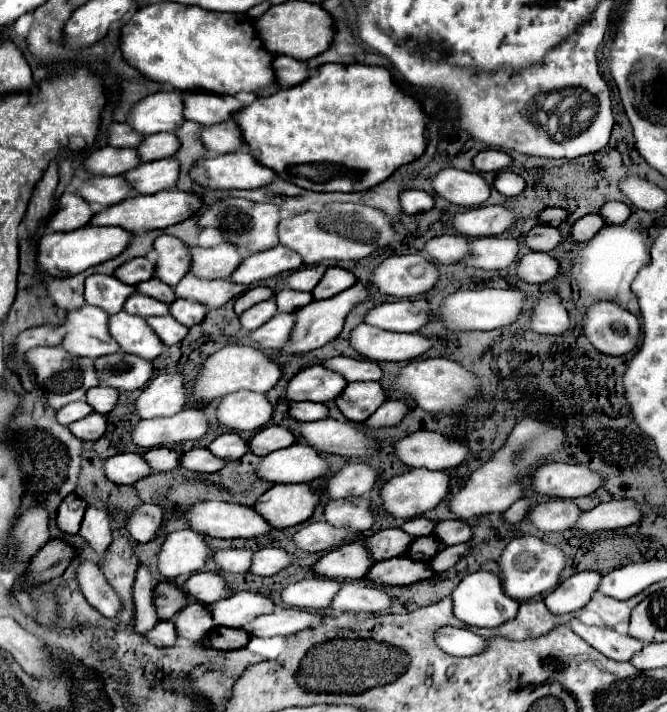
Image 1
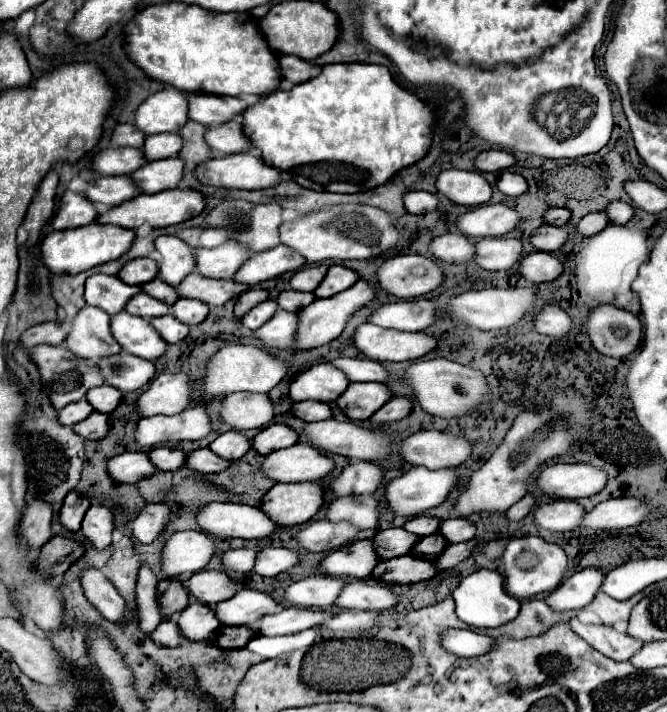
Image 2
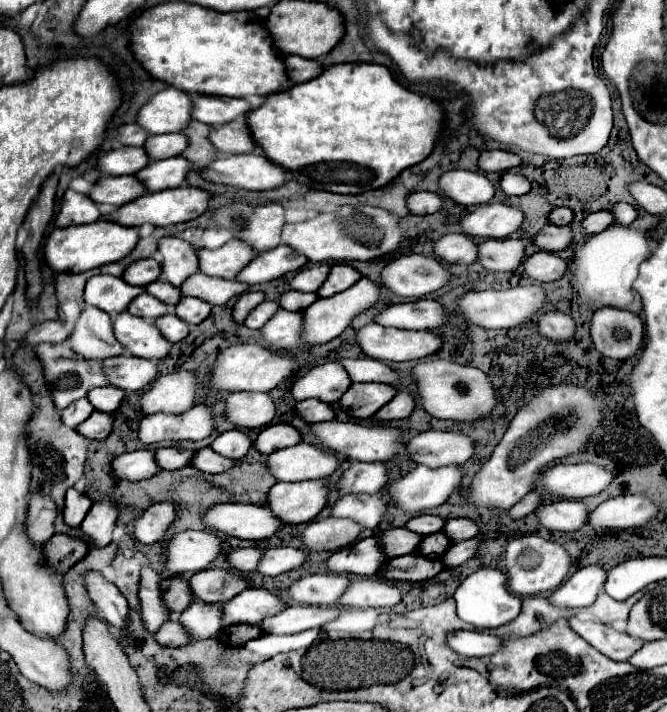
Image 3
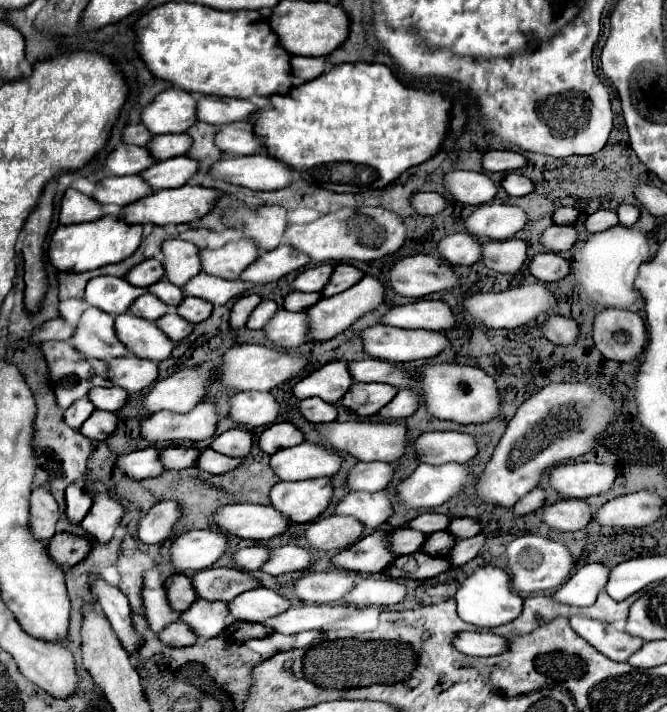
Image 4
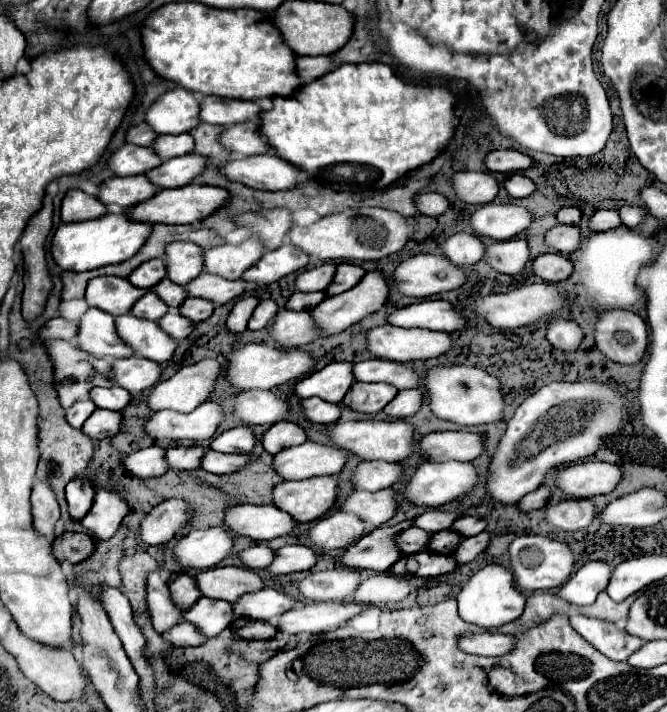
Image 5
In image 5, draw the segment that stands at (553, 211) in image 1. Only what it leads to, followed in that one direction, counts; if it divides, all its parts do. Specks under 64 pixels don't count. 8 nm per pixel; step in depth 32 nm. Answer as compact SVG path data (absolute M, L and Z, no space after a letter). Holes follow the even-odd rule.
M560 208L556 212L556 220L558 224L578 224L580 222L580 210L578 208ZM570 220L578 220L578 222L570 222Z

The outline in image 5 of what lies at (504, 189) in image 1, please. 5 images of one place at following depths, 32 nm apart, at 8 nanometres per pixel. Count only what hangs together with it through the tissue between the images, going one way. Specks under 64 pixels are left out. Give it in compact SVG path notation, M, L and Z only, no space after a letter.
M512 174L512 176L504 182L504 186L506 186L508 194L514 196L514 198L526 198L526 196L530 196L530 194L536 190L534 182L532 182L530 178L522 176L522 174Z

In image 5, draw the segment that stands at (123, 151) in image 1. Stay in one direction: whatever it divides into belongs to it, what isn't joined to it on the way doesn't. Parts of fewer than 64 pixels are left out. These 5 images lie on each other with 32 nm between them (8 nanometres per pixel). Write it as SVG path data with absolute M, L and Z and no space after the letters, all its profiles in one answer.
M124 144L110 156L108 168L116 176L134 176L134 174L146 174L148 170L156 168L160 162L162 160L156 156L152 148Z

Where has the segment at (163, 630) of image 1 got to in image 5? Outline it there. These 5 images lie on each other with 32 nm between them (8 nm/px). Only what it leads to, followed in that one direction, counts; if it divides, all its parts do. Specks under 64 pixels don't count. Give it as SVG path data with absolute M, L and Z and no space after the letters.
M178 622L168 632L162 632L162 638L172 646L198 646L206 638L188 622Z

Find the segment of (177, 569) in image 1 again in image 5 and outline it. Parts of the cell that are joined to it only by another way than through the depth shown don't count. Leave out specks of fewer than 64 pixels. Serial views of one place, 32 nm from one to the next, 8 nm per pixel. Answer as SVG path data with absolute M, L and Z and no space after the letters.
M216 526L206 530L190 530L174 546L174 560L182 570L206 570L216 566L232 550L232 532Z

